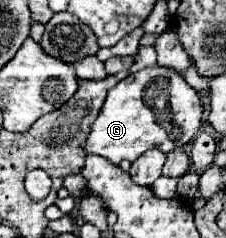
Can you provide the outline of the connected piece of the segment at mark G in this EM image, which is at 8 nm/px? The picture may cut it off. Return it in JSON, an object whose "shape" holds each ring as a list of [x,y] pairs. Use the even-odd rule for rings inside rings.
{"shape":[[[159,66],[145,68],[135,76],[123,78],[117,88],[107,92],[107,100],[85,142],[85,152],[105,156],[113,164],[121,160],[133,162],[149,148],[167,154],[175,148],[185,148],[195,138],[201,128],[201,114],[203,106],[197,90],[179,72]]]}

